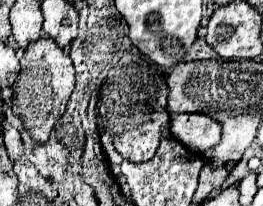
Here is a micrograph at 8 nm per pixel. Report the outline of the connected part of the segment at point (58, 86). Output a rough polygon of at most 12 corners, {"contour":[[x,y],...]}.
{"contour":[[42,34],[24,50],[32,114],[22,122],[46,142],[74,90],[72,60]]}

